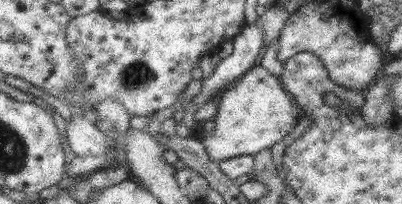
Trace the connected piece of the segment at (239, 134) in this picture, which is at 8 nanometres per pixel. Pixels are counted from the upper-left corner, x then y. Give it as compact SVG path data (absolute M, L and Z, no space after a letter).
M261 65L251 67L232 85L222 90L217 97L217 113L213 121L215 128L210 136L203 138L206 156L212 162L257 155L261 150L271 149L296 125L299 114L293 99L281 87L279 78L271 75Z

